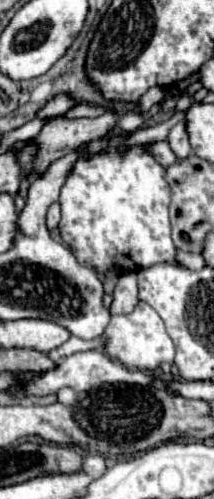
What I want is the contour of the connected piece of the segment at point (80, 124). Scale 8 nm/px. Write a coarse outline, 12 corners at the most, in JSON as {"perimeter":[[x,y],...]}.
{"perimeter":[[118,113],[56,117],[36,137],[36,175],[80,145],[108,137]]}

